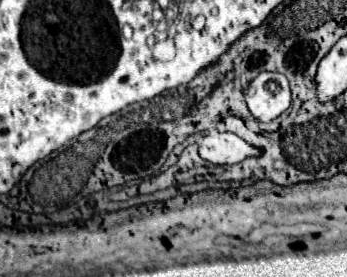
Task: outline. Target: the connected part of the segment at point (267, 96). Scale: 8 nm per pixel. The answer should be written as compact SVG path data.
M260 73L246 89L246 103L258 121L272 121L290 107L290 87L282 73Z

